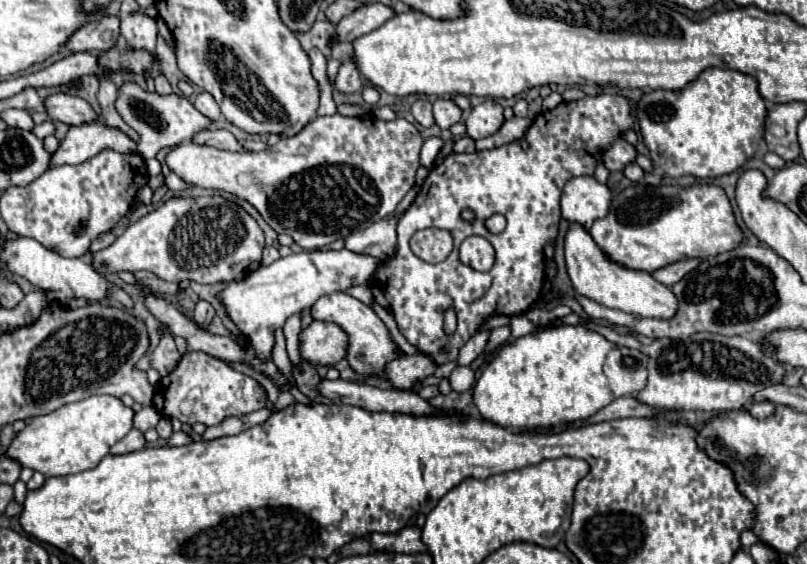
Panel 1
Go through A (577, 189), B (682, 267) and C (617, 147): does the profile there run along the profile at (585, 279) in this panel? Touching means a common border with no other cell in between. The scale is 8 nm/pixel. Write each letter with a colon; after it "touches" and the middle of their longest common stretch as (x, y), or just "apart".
A: touches (580, 224)
B: touches (658, 281)
C: apart

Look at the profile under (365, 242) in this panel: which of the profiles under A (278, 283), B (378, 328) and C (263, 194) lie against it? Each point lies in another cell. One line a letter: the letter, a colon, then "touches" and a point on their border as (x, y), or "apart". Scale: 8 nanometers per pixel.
A: touches (364, 252)
B: apart
C: touches (369, 224)

